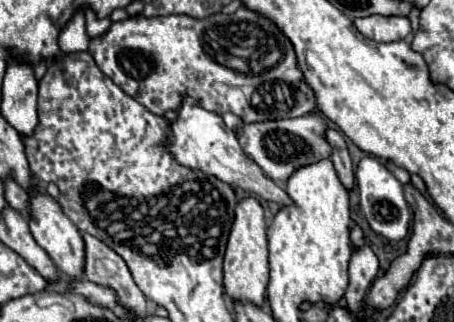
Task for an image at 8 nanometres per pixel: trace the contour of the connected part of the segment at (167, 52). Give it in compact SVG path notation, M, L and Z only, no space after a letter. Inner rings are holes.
M240 7L232 15L216 13L206 19L192 19L186 15L134 15L112 23L104 35L92 37L88 53L94 61L98 59L98 67L106 77L154 115L178 109L180 95L186 93L198 99L204 109L216 113L230 111L242 117L244 123L300 117L316 107L314 93L304 83L290 41L272 21L246 7ZM214 81L228 85L228 93L220 93L212 87ZM266 81L284 81L294 89L292 109L254 109L254 105L250 105L250 93Z

